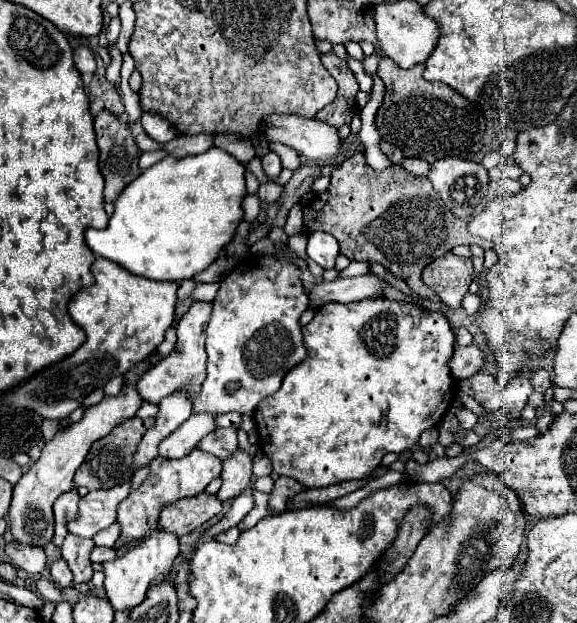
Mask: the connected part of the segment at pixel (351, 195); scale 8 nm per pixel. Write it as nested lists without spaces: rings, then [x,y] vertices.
[[[357,153],[349,159],[345,159],[341,165],[337,165],[331,173],[329,187],[323,193],[315,195],[307,205],[303,205],[303,225],[309,233],[313,233],[313,231],[331,233],[341,245],[341,255],[345,255],[345,257],[363,255],[363,259],[351,259],[351,261],[381,263],[389,273],[403,279],[413,289],[413,293],[417,293],[419,297],[427,297],[431,301],[439,301],[439,295],[431,287],[427,287],[421,279],[423,269],[431,261],[449,253],[455,245],[479,245],[483,249],[491,249],[489,241],[485,241],[481,237],[473,237],[467,231],[467,223],[469,223],[469,219],[455,217],[443,205],[443,201],[439,199],[437,191],[433,189],[433,185],[427,177],[415,177],[399,165],[391,165],[389,169],[375,171],[365,163],[363,153]]]

